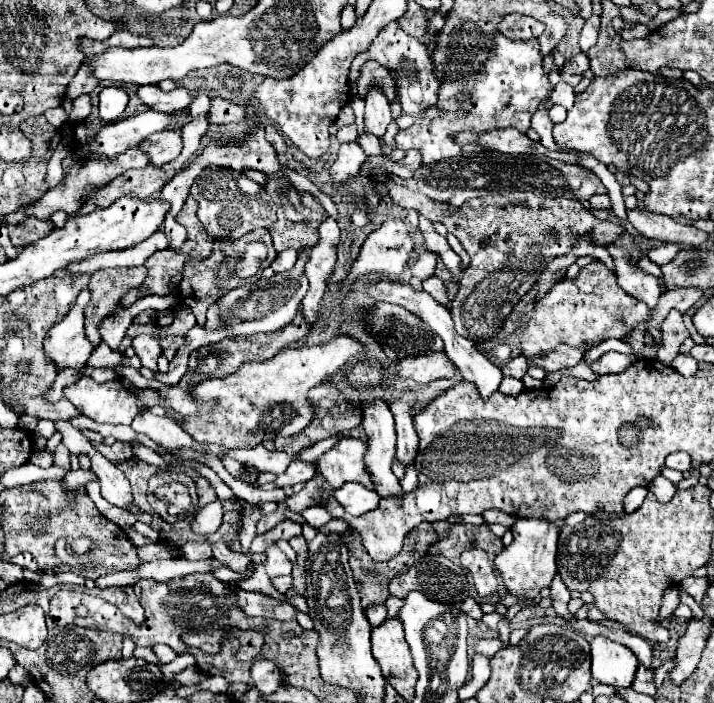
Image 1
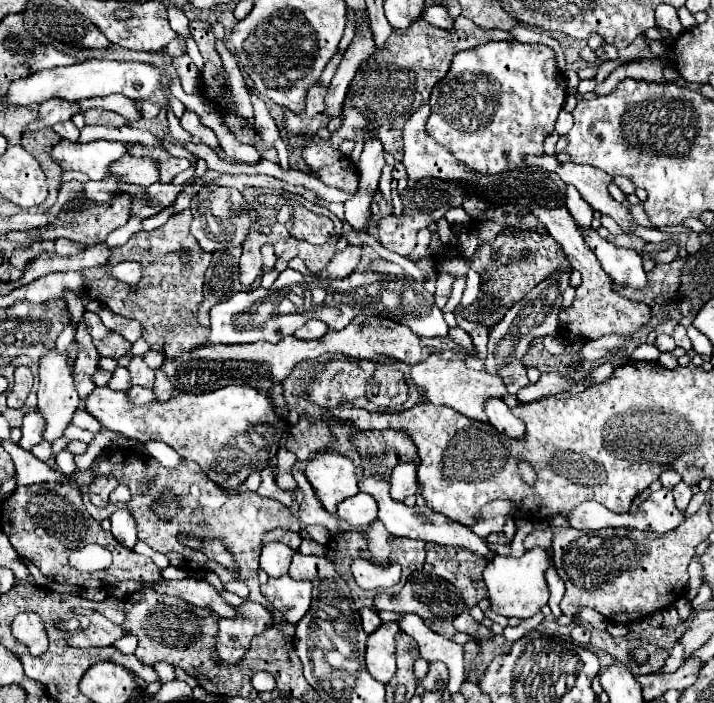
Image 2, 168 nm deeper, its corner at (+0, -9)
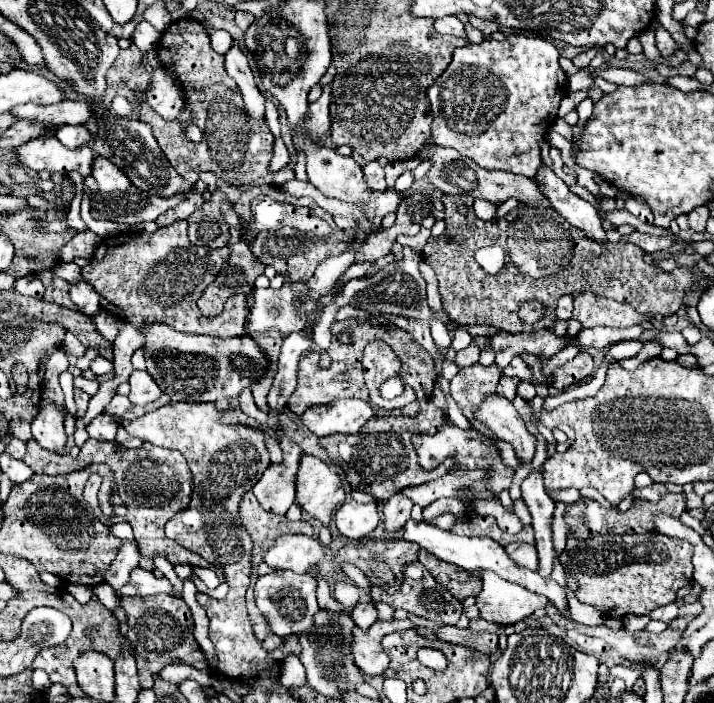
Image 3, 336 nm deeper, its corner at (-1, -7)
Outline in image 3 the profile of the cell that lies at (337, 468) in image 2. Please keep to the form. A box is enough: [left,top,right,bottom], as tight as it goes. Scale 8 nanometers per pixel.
[296,454,346,524]

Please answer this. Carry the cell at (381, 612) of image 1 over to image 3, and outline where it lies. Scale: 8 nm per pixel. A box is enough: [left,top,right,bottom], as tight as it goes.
[350,602,378,630]

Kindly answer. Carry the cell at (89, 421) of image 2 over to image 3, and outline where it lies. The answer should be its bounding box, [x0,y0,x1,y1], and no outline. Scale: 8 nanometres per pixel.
[86,414,118,440]

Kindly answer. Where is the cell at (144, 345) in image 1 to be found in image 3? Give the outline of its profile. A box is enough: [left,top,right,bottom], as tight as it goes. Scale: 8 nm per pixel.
[130,370,162,406]

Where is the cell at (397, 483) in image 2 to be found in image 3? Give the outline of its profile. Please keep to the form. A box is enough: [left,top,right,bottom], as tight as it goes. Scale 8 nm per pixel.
[384,492,412,530]

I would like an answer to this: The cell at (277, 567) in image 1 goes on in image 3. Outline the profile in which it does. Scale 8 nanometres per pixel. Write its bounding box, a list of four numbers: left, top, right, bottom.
[264,534,324,574]

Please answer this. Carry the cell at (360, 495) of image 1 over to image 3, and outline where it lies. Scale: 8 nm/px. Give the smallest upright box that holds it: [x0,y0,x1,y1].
[334,498,380,540]

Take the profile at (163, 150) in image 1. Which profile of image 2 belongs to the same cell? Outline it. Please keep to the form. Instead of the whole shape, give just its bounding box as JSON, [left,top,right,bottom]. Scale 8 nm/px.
[105,156,159,186]

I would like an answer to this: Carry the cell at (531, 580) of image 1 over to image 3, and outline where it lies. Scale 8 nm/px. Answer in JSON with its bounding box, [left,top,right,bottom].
[476,572,548,624]

